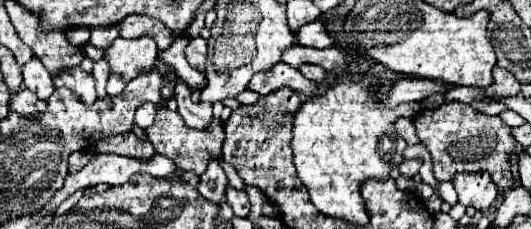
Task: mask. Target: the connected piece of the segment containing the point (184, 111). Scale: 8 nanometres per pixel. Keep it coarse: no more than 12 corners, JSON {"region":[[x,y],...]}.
{"region":[[181,80],[175,100],[185,124],[207,128],[213,120],[212,104],[191,102],[191,90]]}

